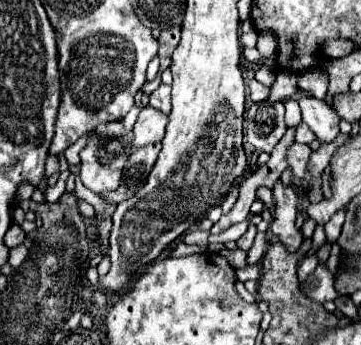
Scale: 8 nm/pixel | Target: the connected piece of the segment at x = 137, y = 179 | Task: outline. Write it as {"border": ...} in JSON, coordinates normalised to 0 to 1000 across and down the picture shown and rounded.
{"border":[[[410,417],[355,452],[343,475],[332,539],[349,528],[349,539],[360,545],[360,568],[371,568],[399,539],[399,522],[410,516],[410,499],[421,493],[432,470],[438,441],[443,441],[443,417]]]}

